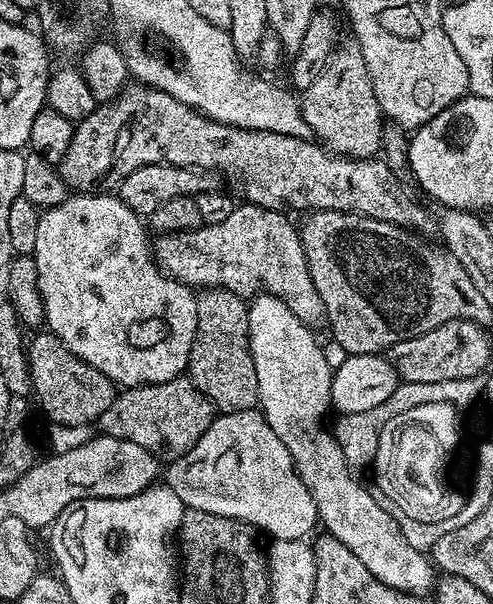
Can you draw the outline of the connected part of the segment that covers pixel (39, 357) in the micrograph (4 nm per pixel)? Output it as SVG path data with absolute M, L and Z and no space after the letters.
M38 330L29 337L26 361L30 367L30 387L33 399L38 399L42 412L63 428L81 428L97 421L99 414L114 406L116 386L96 366L90 366L72 354L49 330Z

